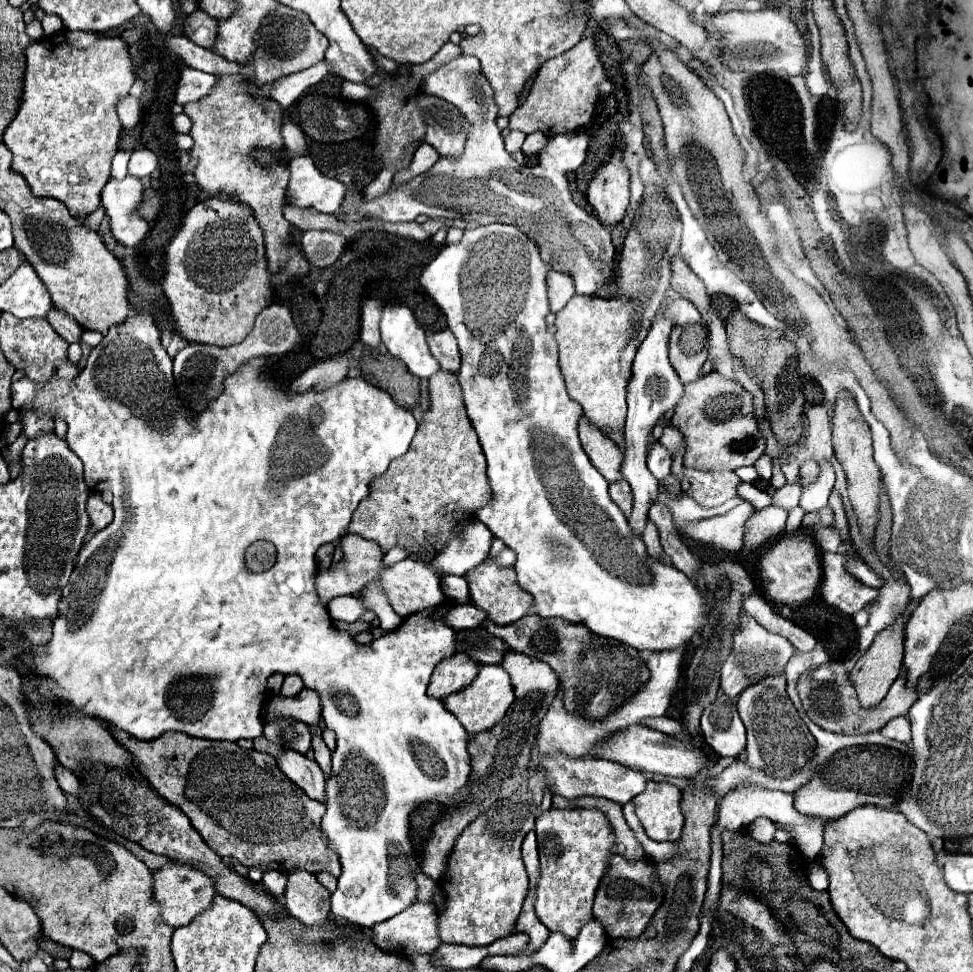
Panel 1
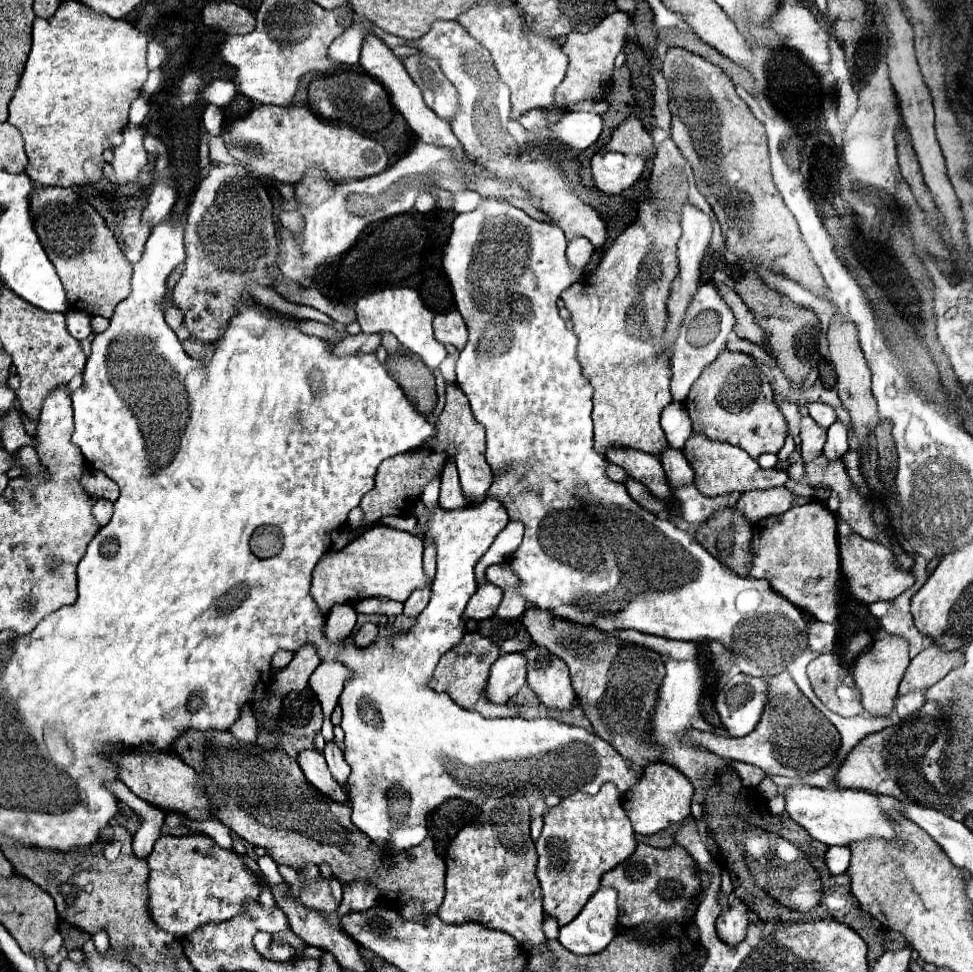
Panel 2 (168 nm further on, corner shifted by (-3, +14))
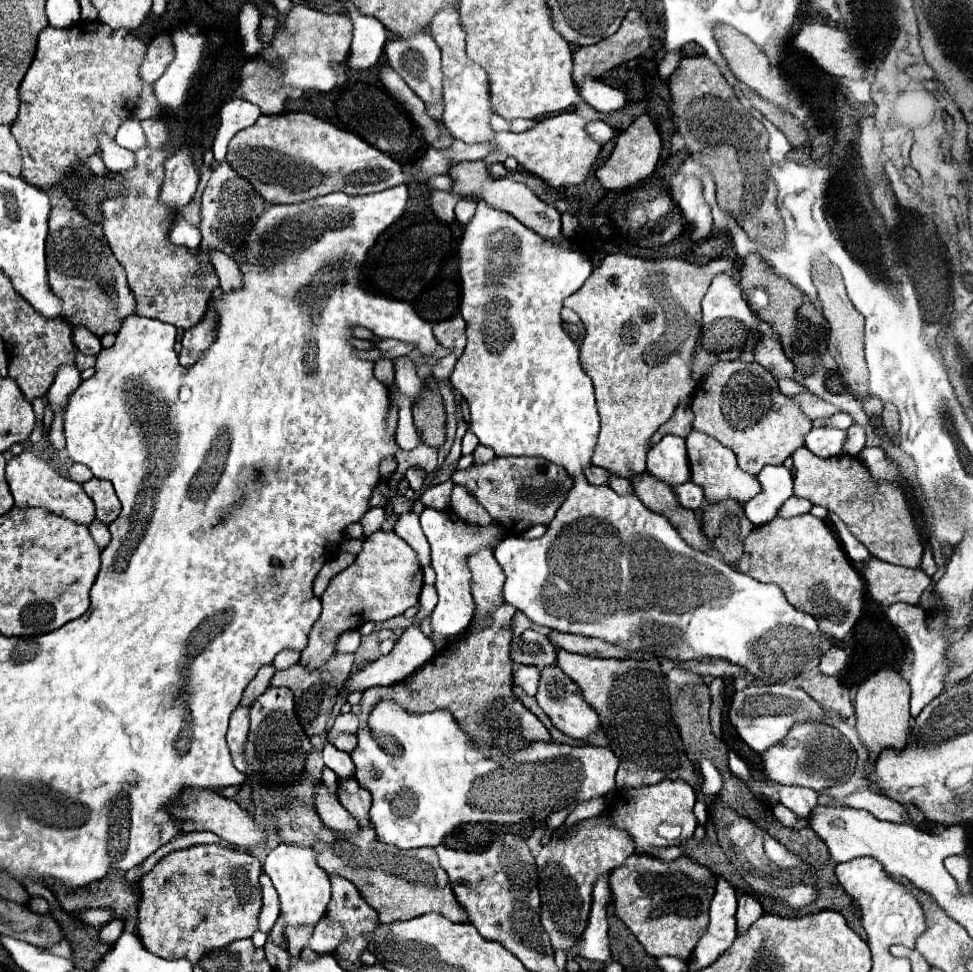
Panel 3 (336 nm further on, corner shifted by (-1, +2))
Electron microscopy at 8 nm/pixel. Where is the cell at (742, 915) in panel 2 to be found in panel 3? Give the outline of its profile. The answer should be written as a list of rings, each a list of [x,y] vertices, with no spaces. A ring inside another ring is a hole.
[[[742,894],[738,900],[738,910],[736,910],[736,932],[744,934],[748,926],[762,916],[762,906],[756,898],[750,894]]]

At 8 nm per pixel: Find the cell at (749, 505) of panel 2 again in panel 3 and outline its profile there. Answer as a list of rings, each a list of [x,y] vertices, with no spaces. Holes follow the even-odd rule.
[[[788,498],[782,506],[780,506],[780,510],[778,510],[778,516],[782,516],[782,518],[792,518],[792,516],[800,516],[800,514],[806,514],[806,512],[810,512],[810,508],[812,508],[812,502],[810,500],[800,500],[800,498]]]

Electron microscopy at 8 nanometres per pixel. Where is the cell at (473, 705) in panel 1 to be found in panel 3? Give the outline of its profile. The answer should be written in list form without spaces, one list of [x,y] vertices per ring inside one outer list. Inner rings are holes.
[[[516,666],[512,672],[512,684],[520,686],[528,696],[536,694],[538,678],[540,678],[540,668],[534,666]]]

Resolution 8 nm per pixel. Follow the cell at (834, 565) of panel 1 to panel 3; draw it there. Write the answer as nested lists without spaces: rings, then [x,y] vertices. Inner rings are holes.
[[[874,556],[862,562],[860,574],[866,582],[866,594],[878,606],[890,606],[894,602],[918,604],[920,594],[932,582],[918,568],[902,568],[896,564],[882,562]]]

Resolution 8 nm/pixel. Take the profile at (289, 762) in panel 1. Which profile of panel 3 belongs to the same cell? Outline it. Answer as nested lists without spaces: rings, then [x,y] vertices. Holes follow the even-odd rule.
[[[316,782],[314,786],[314,806],[322,822],[338,832],[354,832],[358,830],[358,820],[350,816],[336,798],[336,794],[330,794],[322,782]]]

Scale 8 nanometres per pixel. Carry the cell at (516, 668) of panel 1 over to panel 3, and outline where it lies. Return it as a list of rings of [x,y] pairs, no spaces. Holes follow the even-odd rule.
[[[556,664],[542,668],[542,672],[540,672],[540,686],[538,686],[538,692],[536,692],[536,702],[548,714],[552,724],[560,732],[568,734],[570,738],[586,740],[592,732],[596,732],[600,728],[598,714],[582,700],[582,694],[578,690],[578,686]]]

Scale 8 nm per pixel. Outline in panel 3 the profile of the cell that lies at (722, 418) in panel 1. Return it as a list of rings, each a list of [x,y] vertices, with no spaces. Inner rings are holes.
[[[718,362],[696,388],[690,408],[694,412],[694,430],[714,436],[720,444],[728,446],[736,454],[738,466],[750,474],[758,474],[766,464],[784,464],[794,450],[804,446],[804,436],[812,428],[812,422],[798,410],[798,406],[788,402],[788,398],[778,390],[776,378],[756,362]]]

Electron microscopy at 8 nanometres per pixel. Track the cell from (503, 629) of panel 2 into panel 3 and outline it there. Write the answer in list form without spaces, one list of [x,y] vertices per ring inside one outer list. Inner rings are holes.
[[[526,630],[522,636],[514,636],[510,642],[510,658],[516,664],[532,664],[538,668],[550,666],[556,660],[550,640],[534,630]]]

